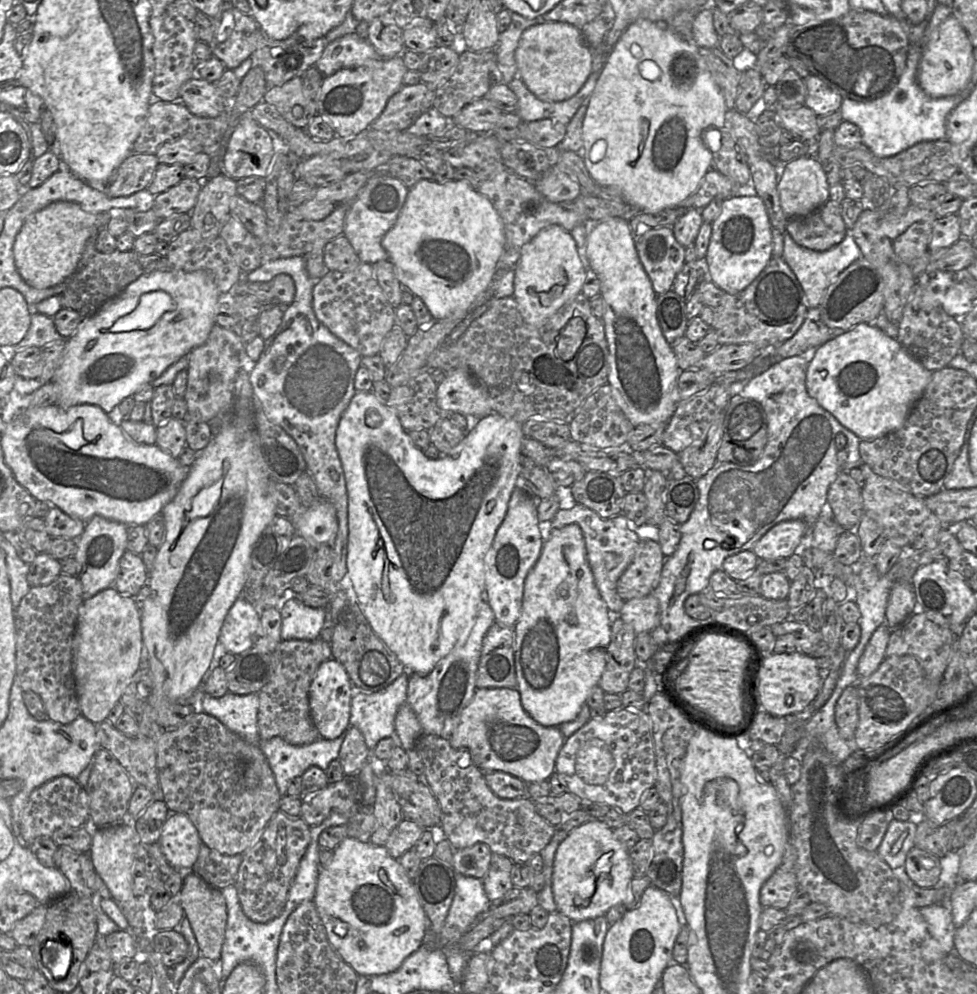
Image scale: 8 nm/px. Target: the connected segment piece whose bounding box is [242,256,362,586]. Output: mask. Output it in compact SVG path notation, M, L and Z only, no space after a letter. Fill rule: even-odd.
M304 257L265 262L258 269L244 274L242 280L271 282L279 274L292 277L295 297L288 307L284 307L282 323L276 333L265 341L264 350L250 373L250 381L255 399L260 401L268 419L297 443L320 497L336 509L338 531L332 543L334 562L331 574L334 586L339 586L348 571L348 495L335 438L340 419L356 394L355 376L362 364L362 356L332 334L315 316L312 302L317 281L309 277Z

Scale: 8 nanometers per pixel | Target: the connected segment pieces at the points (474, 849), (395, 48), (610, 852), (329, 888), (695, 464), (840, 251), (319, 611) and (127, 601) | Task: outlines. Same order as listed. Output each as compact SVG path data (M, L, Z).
M485 843L455 850L452 866L456 873L482 879L485 877L493 852Z
M378 18L369 23L367 40L382 58L401 55L405 50L403 29L393 22L383 22Z
M592 819L572 829L560 843L554 858L552 890L557 911L572 922L605 916L614 905L625 905L629 901L630 885L633 879L629 850L614 836L610 828L601 819Z
M347 837L334 850L333 859L320 869L314 903L327 938L337 954L357 975L372 977L396 971L424 943L426 914L412 880L399 860L382 846Z
M723 411L702 440L694 442L677 453L686 474L694 480L705 475L716 465L716 455L723 435L724 416L725 412Z
M787 231L783 235L782 257L798 279L804 293L804 304L808 309L818 308L828 286L836 280L841 272L862 256L859 246L849 233L839 244L826 251L814 251L799 246Z
M296 596L286 597L280 604L282 640L315 640L327 624L327 609L305 605Z
M108 587L83 601L73 637L74 674L82 716L95 724L107 719L138 670L142 648L141 611L133 596Z

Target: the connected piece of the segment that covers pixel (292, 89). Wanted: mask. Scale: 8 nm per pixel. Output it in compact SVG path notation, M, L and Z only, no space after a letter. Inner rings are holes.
M310 67L284 85L268 89L263 95L262 101L275 109L287 122L296 128L306 129L309 122L317 114L317 104L323 77L316 67ZM294 106L303 108L301 118L296 118L293 115L292 109Z

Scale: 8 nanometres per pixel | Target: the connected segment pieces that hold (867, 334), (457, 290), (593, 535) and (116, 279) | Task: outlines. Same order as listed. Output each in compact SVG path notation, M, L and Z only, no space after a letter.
M860 323L851 330L827 341L814 350L813 356L808 362L806 368L805 386L808 394L814 398L822 408L831 413L841 425L852 431L860 438L860 440L872 440L885 436L886 434L896 431L903 426L911 409L923 394L924 389L931 379L931 375L932 372L916 361L897 339L888 336L874 324Z
M420 180L410 187L395 224L381 241L398 281L424 302L436 321L469 314L476 308L476 302L497 271L504 244L504 225L492 203L476 189L458 180L445 183Z
M576 504L572 509L559 509L551 521L553 530L561 529L569 524L577 524L584 536L587 560L592 570L596 587L612 615L618 615L624 600L617 593L617 582L633 560L640 538L635 527L623 515L602 519L595 511Z
M115 250L112 253L96 252L86 267L61 294L61 303L63 308L77 311L83 318L87 318L95 314L105 303L117 297L140 276L168 269L168 259L157 254L143 256L133 250L128 252Z

